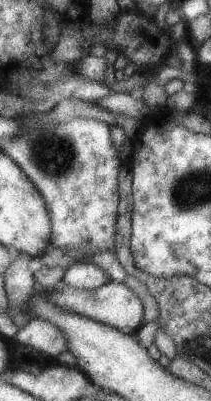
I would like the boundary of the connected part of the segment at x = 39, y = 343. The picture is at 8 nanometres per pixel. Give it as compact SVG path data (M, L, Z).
M41 317L31 319L27 325L23 325L21 329L18 329L16 338L19 343L29 345L29 347L54 358L65 351L69 351L65 335L53 323L41 319Z

